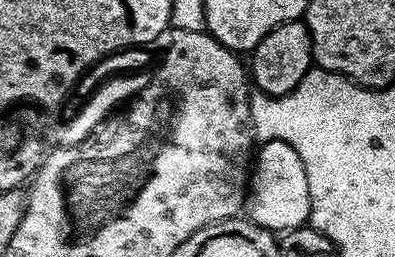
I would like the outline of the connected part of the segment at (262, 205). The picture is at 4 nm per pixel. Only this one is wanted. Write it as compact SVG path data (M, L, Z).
M269 139L259 144L250 171L250 190L246 195L246 215L252 222L273 233L290 231L308 223L310 189L302 157L286 141Z

